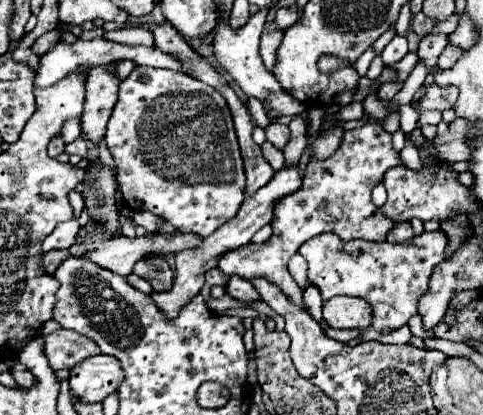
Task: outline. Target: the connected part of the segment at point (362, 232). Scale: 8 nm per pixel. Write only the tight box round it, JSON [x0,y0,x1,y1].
[219,122,405,306]

